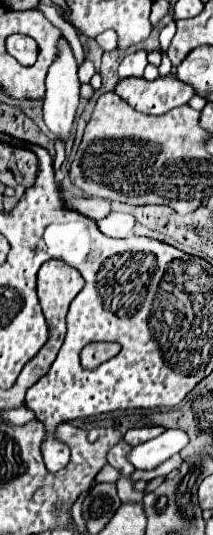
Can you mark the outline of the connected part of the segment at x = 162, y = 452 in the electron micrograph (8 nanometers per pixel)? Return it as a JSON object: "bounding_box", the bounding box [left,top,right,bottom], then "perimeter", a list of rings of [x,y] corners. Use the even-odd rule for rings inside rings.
{"bounding_box":[129,428,189,470],"perimeter":[[[169,428],[151,442],[143,442],[131,450],[129,462],[139,470],[153,470],[173,454],[181,452],[189,442],[189,436],[179,428]]]}

